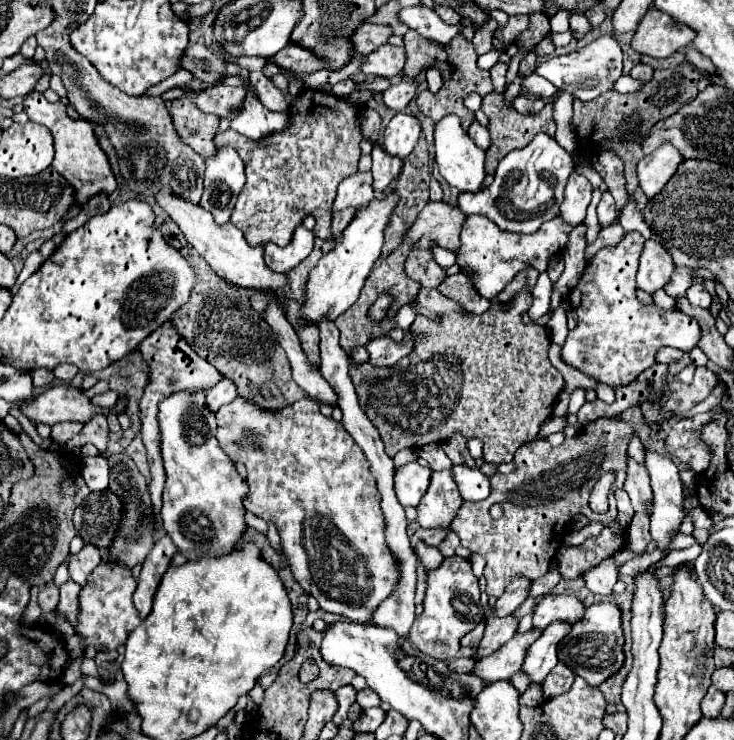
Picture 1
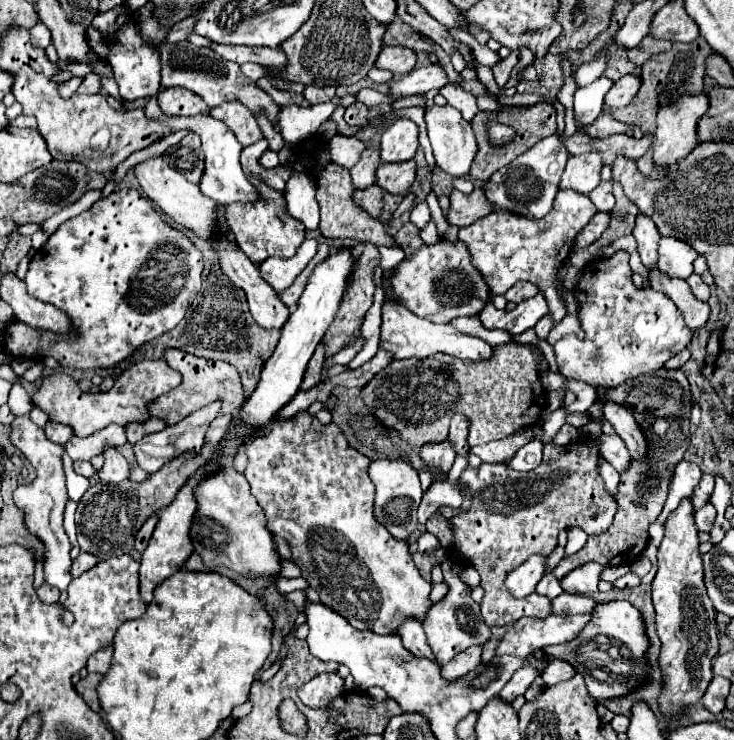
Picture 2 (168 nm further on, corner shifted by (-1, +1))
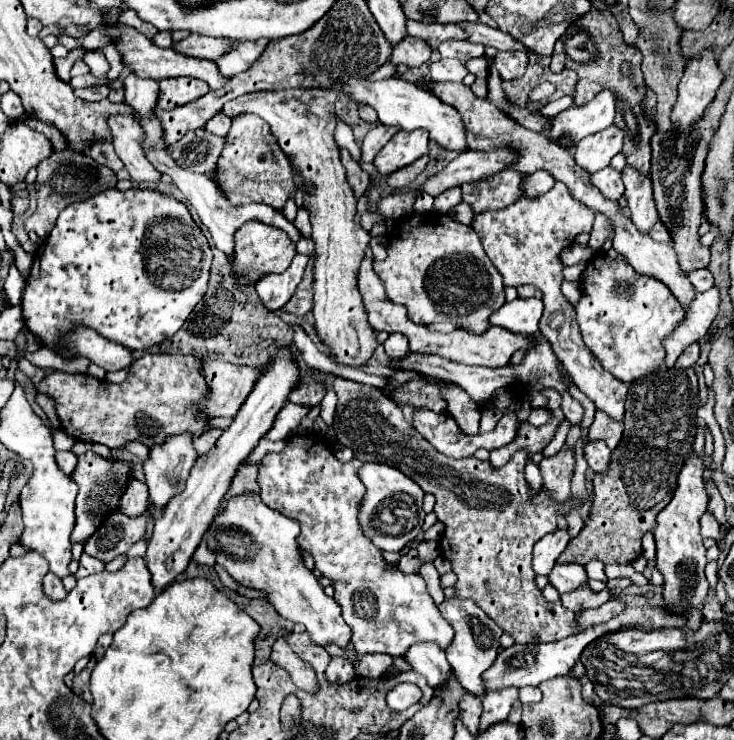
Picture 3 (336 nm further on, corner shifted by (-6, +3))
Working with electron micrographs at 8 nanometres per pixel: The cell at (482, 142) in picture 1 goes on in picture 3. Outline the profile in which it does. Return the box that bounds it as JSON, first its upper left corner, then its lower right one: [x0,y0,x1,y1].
[466,56,488,93]

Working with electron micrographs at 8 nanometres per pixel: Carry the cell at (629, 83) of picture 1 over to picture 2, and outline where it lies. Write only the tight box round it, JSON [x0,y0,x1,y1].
[573,77,613,125]

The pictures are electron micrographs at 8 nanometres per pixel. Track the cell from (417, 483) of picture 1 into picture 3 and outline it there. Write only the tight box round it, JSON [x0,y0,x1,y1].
[358,463,424,551]

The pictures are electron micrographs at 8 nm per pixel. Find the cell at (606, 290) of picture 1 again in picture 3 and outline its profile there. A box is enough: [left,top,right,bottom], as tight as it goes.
[574,253,686,383]

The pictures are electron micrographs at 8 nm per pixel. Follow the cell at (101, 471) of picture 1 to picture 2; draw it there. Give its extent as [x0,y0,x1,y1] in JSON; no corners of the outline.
[73,461,95,479]

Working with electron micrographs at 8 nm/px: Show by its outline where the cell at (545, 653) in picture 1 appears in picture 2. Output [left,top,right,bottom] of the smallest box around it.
[497,665,539,703]

